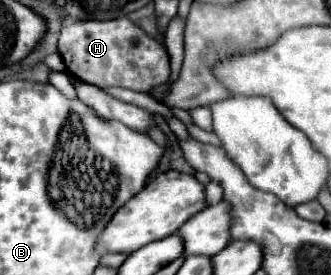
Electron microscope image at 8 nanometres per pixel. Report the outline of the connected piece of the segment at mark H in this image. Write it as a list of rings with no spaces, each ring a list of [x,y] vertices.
[[[127,17],[111,21],[75,21],[61,29],[59,53],[67,71],[95,87],[125,87],[149,93],[169,81],[169,55],[155,39],[143,33]]]

